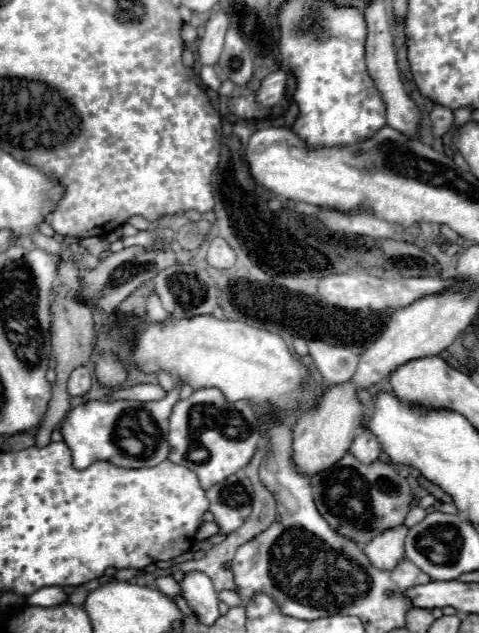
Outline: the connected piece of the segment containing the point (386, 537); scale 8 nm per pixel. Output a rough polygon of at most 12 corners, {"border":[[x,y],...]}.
{"border":[[407,527],[387,529],[363,551],[371,565],[391,571],[405,555]]}

